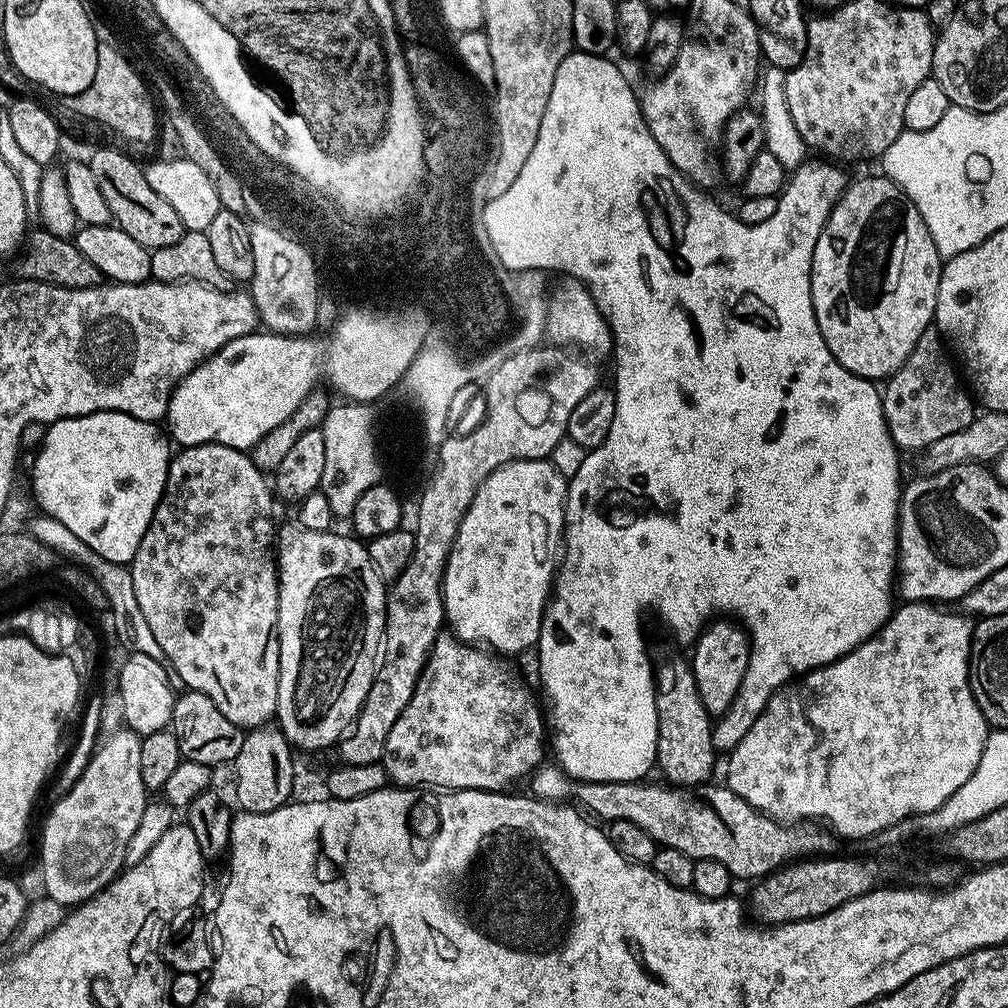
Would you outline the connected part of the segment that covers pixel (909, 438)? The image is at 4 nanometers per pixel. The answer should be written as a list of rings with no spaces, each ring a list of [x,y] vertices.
[[[935,327],[927,328],[910,358],[883,385],[884,417],[897,449],[926,449],[938,438],[946,438],[946,434],[954,434],[954,430],[962,430],[976,419],[978,409],[972,405],[947,351],[941,333]]]

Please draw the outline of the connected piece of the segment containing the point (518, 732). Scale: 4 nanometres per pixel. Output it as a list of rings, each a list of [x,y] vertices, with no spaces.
[[[442,634],[438,637],[438,639],[434,642],[434,646],[430,650],[430,654],[428,655],[428,661],[424,664],[424,668],[420,672],[420,677],[418,678],[418,686],[414,686],[414,694],[410,698],[410,702],[406,706],[406,710],[402,710],[402,714],[398,718],[398,722],[394,722],[394,730],[390,730],[390,738],[386,738],[386,750],[384,751],[384,759],[382,761],[384,770],[388,774],[389,781],[393,785],[402,787],[402,788],[418,788],[421,786],[427,786],[432,790],[455,790],[458,788],[480,788],[483,792],[498,792],[501,790],[511,789],[511,784],[516,784],[520,779],[531,777],[532,773],[536,771],[537,768],[540,767],[541,764],[545,763],[546,756],[544,756],[544,748],[546,752],[546,716],[542,711],[541,705],[538,703],[536,705],[536,700],[532,697],[532,692],[530,689],[524,685],[524,680],[519,676],[518,673],[515,672],[514,669],[511,668],[510,665],[507,664],[507,659],[501,658],[499,655],[493,654],[491,651],[485,650],[480,646],[473,646],[471,644],[464,644],[457,638],[457,636],[453,636],[451,634]]]

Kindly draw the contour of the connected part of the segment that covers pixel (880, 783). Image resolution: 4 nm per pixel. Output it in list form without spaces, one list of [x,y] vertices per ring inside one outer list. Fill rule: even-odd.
[[[904,602],[893,611],[892,615],[888,617],[884,627],[871,636],[864,644],[859,644],[854,651],[846,654],[842,658],[838,658],[834,662],[830,662],[826,666],[816,668],[813,672],[805,672],[803,676],[793,679],[791,683],[783,688],[777,688],[768,700],[768,705],[763,708],[761,712],[753,719],[750,730],[742,738],[742,742],[738,742],[738,746],[732,749],[728,760],[728,780],[726,779],[726,787],[729,788],[734,794],[738,794],[738,798],[742,798],[746,802],[750,802],[750,806],[754,806],[759,812],[764,812],[768,816],[772,816],[775,820],[781,821],[785,824],[794,824],[797,822],[820,822],[824,820],[827,827],[831,829],[837,837],[849,836],[852,840],[863,841],[870,836],[877,836],[882,830],[886,830],[890,826],[894,826],[898,822],[902,822],[911,816],[921,816],[927,812],[938,810],[938,806],[942,806],[942,802],[946,802],[946,798],[950,798],[950,794],[954,794],[954,790],[958,790],[958,786],[966,786],[966,778],[970,778],[970,774],[976,772],[978,762],[982,758],[982,750],[988,741],[988,734],[990,725],[986,717],[982,714],[982,710],[978,706],[978,702],[972,693],[972,687],[968,681],[968,659],[970,658],[970,650],[972,649],[972,630],[974,627],[973,621],[969,619],[963,611],[957,612],[943,612],[943,607],[937,606],[932,602]]]

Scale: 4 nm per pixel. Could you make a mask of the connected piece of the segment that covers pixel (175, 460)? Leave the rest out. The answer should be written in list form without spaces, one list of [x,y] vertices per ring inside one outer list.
[[[199,444],[193,448],[181,447],[180,453],[171,457],[168,465],[168,477],[164,487],[164,497],[154,510],[154,518],[142,538],[142,546],[138,546],[138,554],[134,554],[130,571],[133,578],[134,595],[138,600],[143,617],[150,624],[150,633],[160,648],[160,655],[167,667],[174,673],[175,679],[181,680],[185,689],[206,693],[211,702],[218,706],[230,720],[243,730],[265,727],[272,715],[278,712],[278,678],[280,677],[280,643],[278,642],[278,594],[280,578],[277,564],[278,527],[272,517],[272,500],[274,488],[269,477],[252,461],[247,451],[221,444]]]

